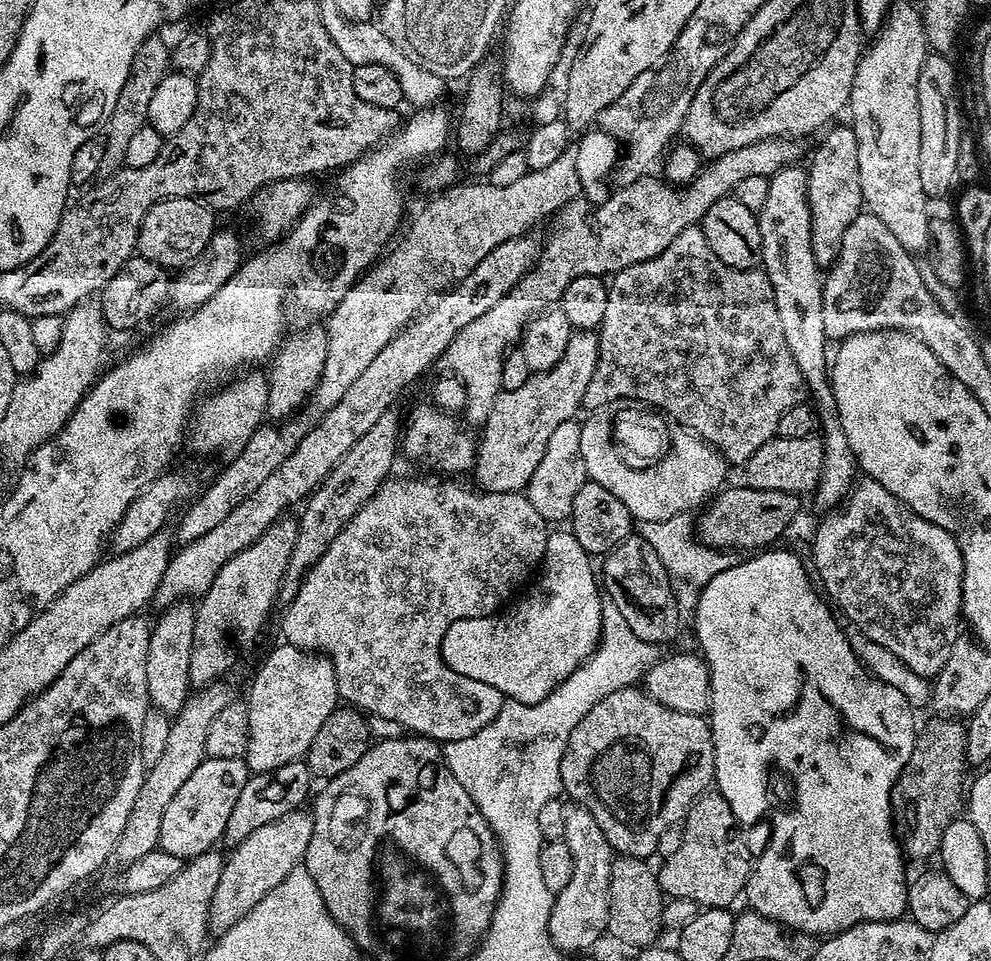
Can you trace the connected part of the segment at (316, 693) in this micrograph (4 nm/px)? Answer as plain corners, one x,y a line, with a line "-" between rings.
280,642
257,670
248,688
246,703
248,770
252,774
269,772
278,766
286,766
286,762
299,760
307,753
310,742
314,742
314,734
318,734
322,722
326,722
338,706
336,675
325,657

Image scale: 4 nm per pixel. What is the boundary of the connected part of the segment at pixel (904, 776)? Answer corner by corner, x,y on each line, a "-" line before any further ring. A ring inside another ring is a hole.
936,718
928,725
919,729
914,754
906,762
902,774
897,778
895,786
892,788
892,818
894,821
894,831
900,841
903,855
909,861
928,860
937,855
942,842
942,834
946,834
946,826
957,819
959,810
962,808
962,799
966,794
966,780
964,784
964,768
966,769
966,728
959,719
956,718

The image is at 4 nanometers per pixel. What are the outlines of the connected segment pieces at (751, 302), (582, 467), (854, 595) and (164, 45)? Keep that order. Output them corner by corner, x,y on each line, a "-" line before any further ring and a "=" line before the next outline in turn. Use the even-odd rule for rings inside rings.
689,226
658,254
649,260
631,264
621,272
611,277
608,286
608,301
606,302
606,318
601,322
598,335
600,349
598,350
598,366
594,366
594,378
590,378
590,386
586,386
583,407
588,410
604,410
617,402
639,402
657,413
663,414
669,421
681,424
681,429
695,434
699,439
712,445
729,465
743,466
766,442
770,442
778,430
778,420
790,406
801,403
806,396
806,385
802,370
798,370
798,362
794,362
794,354
790,354
790,346
786,344
786,334
782,334
782,318
780,305
776,303
776,295
767,271
756,268
735,268
726,266
714,250
710,250
710,242
706,242
703,227
=
573,418
562,422
562,426
554,429
550,442
546,442
546,454
542,454
542,462
538,462
538,470
530,478
526,495
530,506
542,514
549,522
567,521
572,515
574,494
582,490
584,481
588,479
586,462
582,462
582,430
581,421
=
864,478
853,487
846,503
827,513
828,516
816,528
816,537
812,540
812,562
816,566
815,575
820,575
819,583
824,583
823,591
830,597
831,603
844,611
843,619
852,623
851,627
855,631
860,632
870,642
874,642
878,646
886,646
886,650
891,650
896,657
902,658
902,662
906,662
906,666
910,666
918,674
935,678
942,670
942,666
946,666
946,658
950,658
950,650
954,650
954,642
961,639
960,624
962,625
962,609
964,607
964,556
960,553
960,547
956,541
956,537
950,535
946,530
942,530
942,526
934,526
934,522
930,522
926,518
922,518
914,510
910,510
901,500
894,494
890,494
890,490
886,490
886,486
882,486
878,482
=
160,34
147,36
138,46
134,54
134,62
130,66
130,74
122,86
122,94
118,94
118,102
114,102
114,110
110,114
108,123
103,125
102,135
106,154
102,154
102,166
100,167
100,176
113,176
125,167
126,146
130,142
137,130
142,130
142,126
148,123
148,107
150,106
150,97
154,90
158,90
158,82
167,76
170,71
170,44
164,41

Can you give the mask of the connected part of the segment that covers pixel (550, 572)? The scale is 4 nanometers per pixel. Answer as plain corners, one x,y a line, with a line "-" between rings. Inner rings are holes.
571,530
549,531
542,567
538,572
540,585
537,586
536,593
526,597
521,604
513,603
512,613
508,617
493,614
462,618
454,622
442,638
440,653
444,664
466,678
474,678
474,682
486,682
494,686
494,690
498,690
508,700
517,700
520,704
542,702
542,698
546,698
557,686
566,682
574,670
580,668
600,641
602,588
598,583
597,569
595,572
592,564
593,557
582,550
582,546
578,546
578,538
574,538

